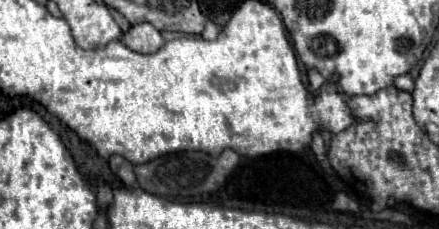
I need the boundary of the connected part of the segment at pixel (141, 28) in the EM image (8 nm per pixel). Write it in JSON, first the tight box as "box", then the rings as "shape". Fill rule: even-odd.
{"box":[122,23,164,53],"shape":[[[138,23],[122,35],[122,43],[136,53],[156,53],[164,45],[164,39],[160,31],[150,23]]]}

